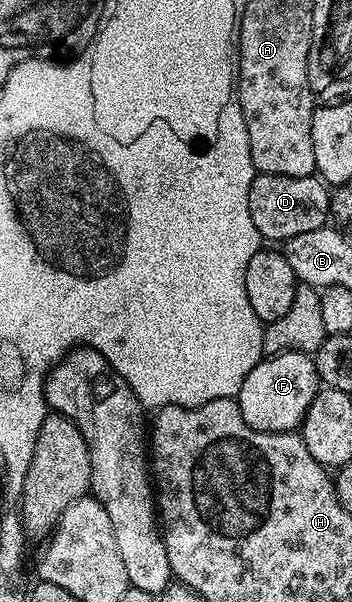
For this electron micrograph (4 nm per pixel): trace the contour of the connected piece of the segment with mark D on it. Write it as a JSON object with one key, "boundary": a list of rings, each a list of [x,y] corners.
{"boundary":[[[254,173],[249,193],[251,220],[255,220],[255,228],[259,228],[266,243],[284,244],[291,236],[299,236],[302,232],[315,232],[315,228],[330,221],[330,197],[330,187],[317,176],[296,178]]]}

